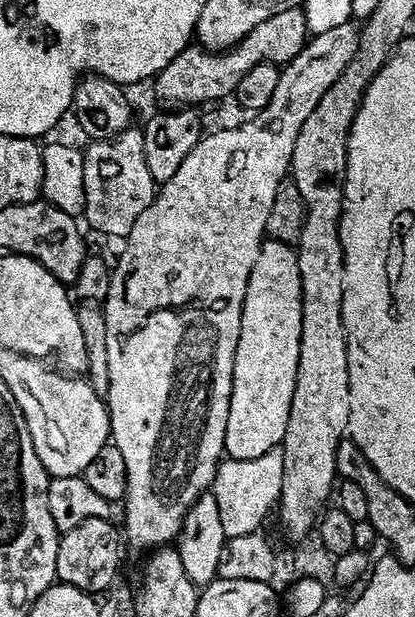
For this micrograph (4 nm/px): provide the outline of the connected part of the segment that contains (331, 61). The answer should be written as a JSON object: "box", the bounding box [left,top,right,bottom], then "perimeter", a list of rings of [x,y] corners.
{"box":[104,22,360,552],"perimeter":[[[353,22],[340,25],[337,29],[328,29],[328,33],[313,36],[306,48],[282,72],[280,86],[272,96],[272,105],[268,109],[257,112],[251,123],[243,127],[230,127],[227,131],[218,131],[215,135],[207,134],[192,149],[188,161],[180,165],[180,173],[172,177],[172,181],[161,184],[152,206],[146,210],[144,217],[136,221],[136,229],[125,240],[126,252],[122,255],[118,267],[113,268],[114,280],[108,293],[104,310],[108,325],[108,373],[110,374],[110,434],[113,446],[124,453],[126,466],[126,527],[124,535],[134,547],[149,552],[171,546],[181,535],[184,523],[191,509],[202,500],[202,496],[213,488],[214,479],[218,476],[218,467],[224,462],[226,455],[226,434],[228,433],[228,413],[232,405],[232,385],[234,384],[234,366],[236,365],[236,349],[240,345],[242,318],[244,317],[244,301],[248,293],[248,281],[252,277],[252,269],[256,269],[256,261],[262,252],[263,243],[267,242],[268,217],[272,217],[272,205],[276,205],[276,189],[287,182],[292,168],[290,162],[296,149],[296,137],[300,137],[300,129],[308,122],[308,117],[324,101],[324,93],[336,85],[344,69],[352,65],[352,57],[356,57],[356,49],[360,45],[360,31]]]}

